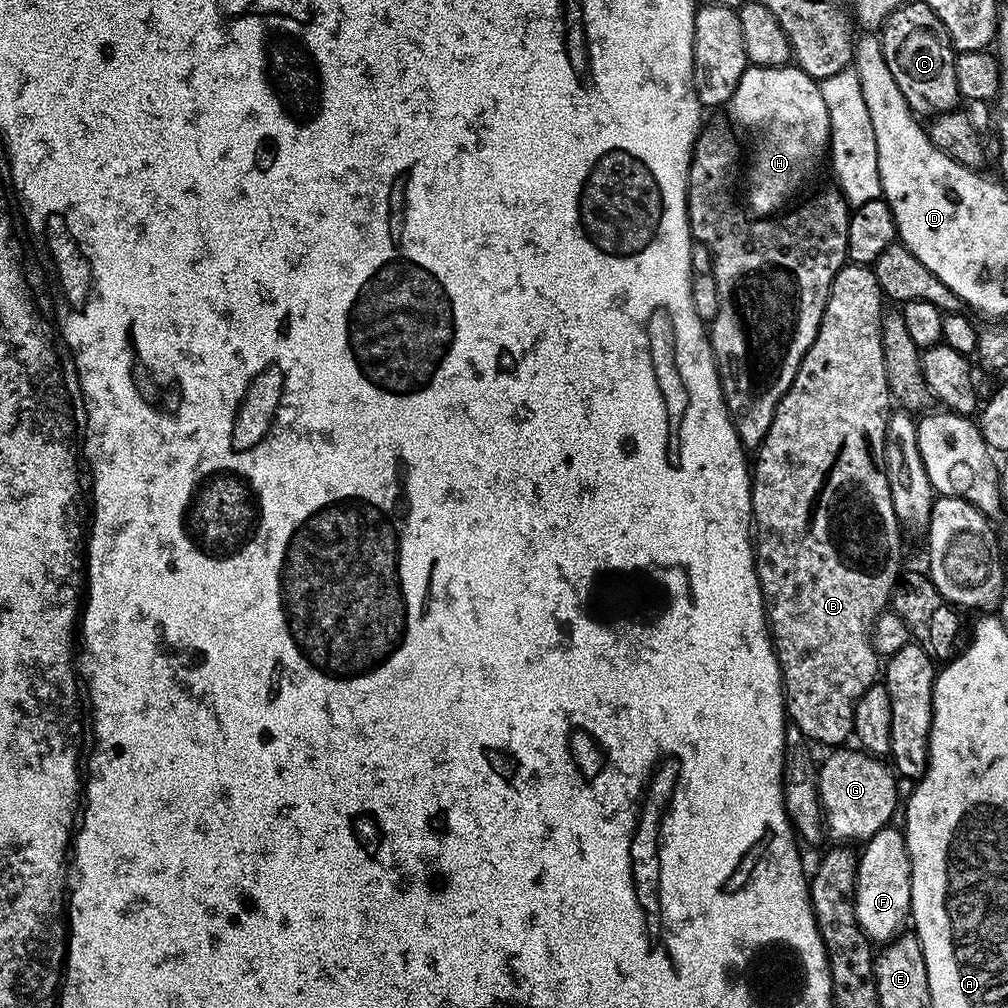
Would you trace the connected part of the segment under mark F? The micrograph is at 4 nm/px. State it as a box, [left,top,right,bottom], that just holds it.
[856,826,912,946]

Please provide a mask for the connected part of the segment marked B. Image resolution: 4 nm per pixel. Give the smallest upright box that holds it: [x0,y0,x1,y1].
[752,263,904,746]

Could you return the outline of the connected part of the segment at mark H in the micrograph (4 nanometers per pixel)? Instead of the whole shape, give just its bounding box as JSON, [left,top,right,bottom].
[726,66,830,218]

